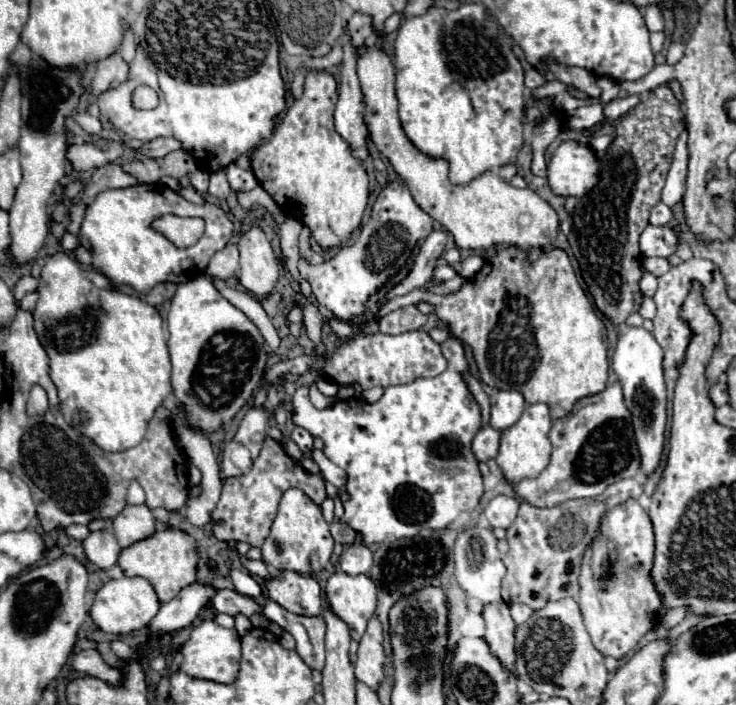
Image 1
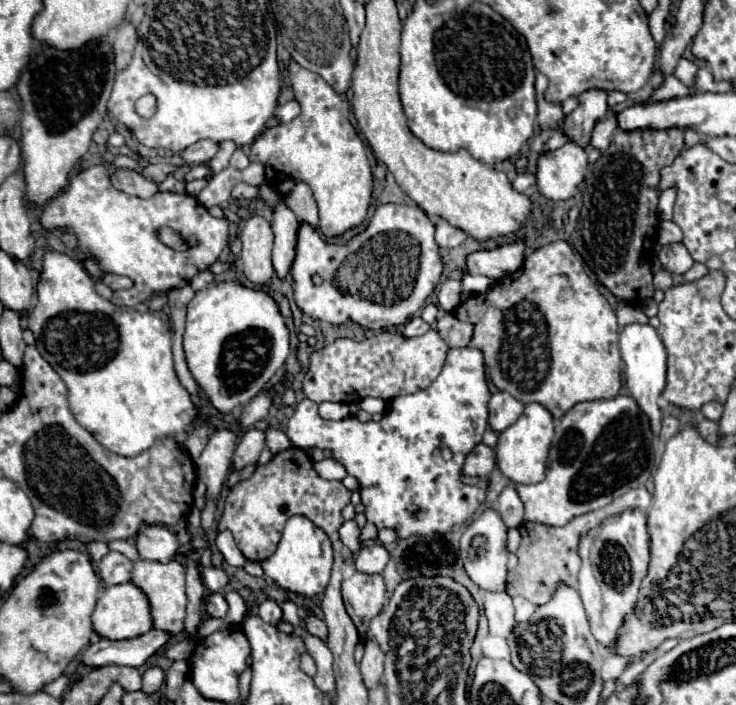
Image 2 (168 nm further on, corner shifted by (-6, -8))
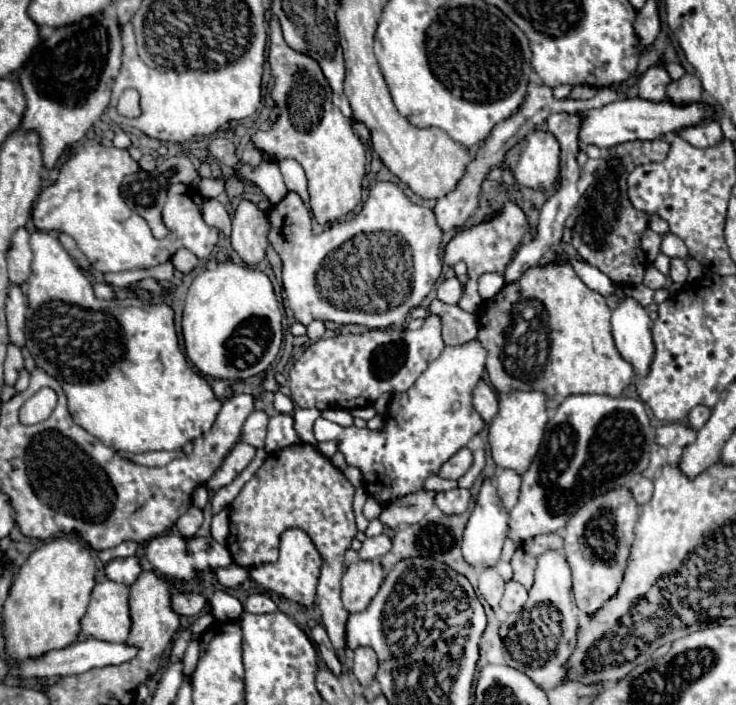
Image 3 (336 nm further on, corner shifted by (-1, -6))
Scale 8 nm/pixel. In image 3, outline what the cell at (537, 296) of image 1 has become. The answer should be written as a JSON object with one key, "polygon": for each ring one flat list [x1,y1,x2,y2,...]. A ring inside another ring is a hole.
{"polygon":[[560,260,560,262,550,262,550,264,536,264,534,268,530,268,518,282,510,282,506,284,494,298,486,300,486,304,482,302,482,306,478,308,478,336,476,340,486,348,488,352,488,360,486,360,486,372,490,376,492,386,498,390,498,394,506,394,506,392,514,392,514,390,536,390,536,392,546,392,547,407,557,408,562,404,562,400,566,400,566,396,570,394,608,394,608,396,620,396,620,392,632,382,634,378,634,368,618,354,614,340,612,340,612,328,610,328,610,308,606,306,606,300,590,290,574,272,572,264,568,260]]}

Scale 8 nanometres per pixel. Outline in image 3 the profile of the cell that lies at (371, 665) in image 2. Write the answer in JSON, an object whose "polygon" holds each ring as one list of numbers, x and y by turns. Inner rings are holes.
{"polygon":[[356,648,354,650,354,666,352,672,362,686,370,686,378,670,378,658,372,648]]}

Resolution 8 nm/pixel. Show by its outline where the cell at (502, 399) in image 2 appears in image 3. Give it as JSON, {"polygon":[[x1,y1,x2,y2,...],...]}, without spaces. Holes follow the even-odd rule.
{"polygon":[[480,382,474,390,474,408,486,424,490,424,490,420,498,414,498,394,484,382]]}

